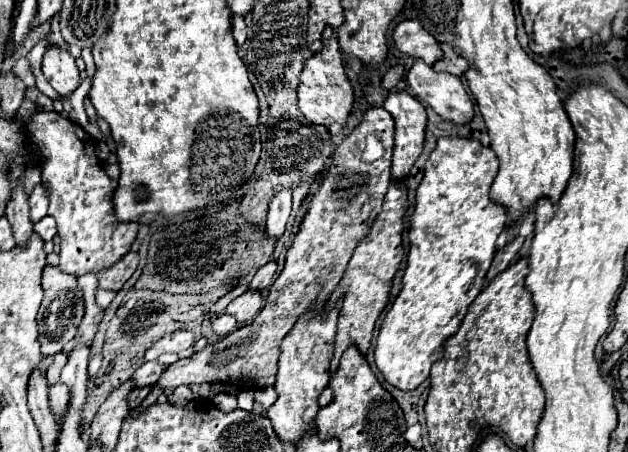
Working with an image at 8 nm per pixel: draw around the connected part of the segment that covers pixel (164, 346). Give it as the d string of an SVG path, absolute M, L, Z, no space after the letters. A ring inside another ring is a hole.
M175 331L175 333L169 333L167 337L159 339L147 353L145 353L145 361L155 361L159 355L163 353L181 353L185 349L189 349L191 345L195 343L193 339L193 333L189 331Z

